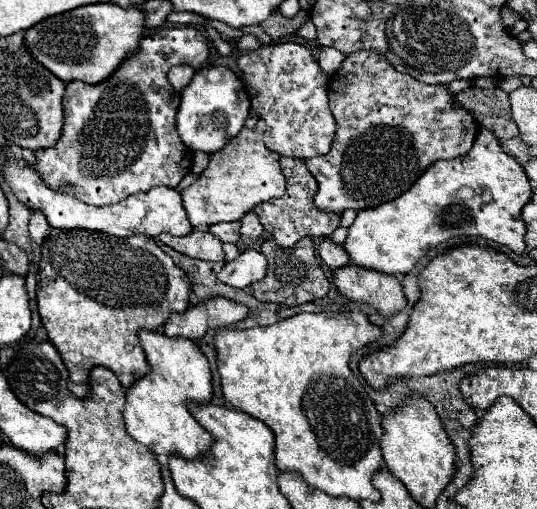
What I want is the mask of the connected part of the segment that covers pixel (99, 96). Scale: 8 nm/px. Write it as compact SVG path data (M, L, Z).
M180 26L180 28L160 28L152 36L140 40L136 52L132 52L114 74L106 80L90 86L80 80L66 84L62 108L64 108L64 126L60 140L44 150L34 150L36 162L30 166L40 174L42 182L66 194L76 196L92 206L116 204L130 194L148 192L154 186L176 188L178 182L190 172L194 154L182 144L176 130L176 112L180 104L180 94L168 84L168 70L174 64L188 64L194 70L202 68L210 54L208 40L198 28Z

